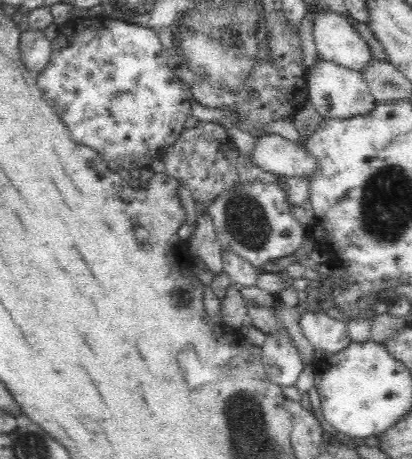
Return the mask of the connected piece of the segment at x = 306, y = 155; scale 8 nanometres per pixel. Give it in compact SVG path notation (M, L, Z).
M280 134L260 136L254 145L252 157L255 165L276 176L310 176L317 168L315 157L304 144L291 142Z

